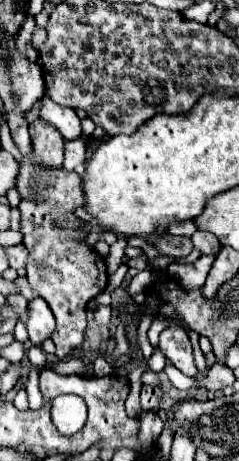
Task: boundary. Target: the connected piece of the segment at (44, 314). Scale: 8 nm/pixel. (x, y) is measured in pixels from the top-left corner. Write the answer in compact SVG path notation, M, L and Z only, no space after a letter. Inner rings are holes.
M34 298L30 302L30 318L26 322L26 328L30 334L30 342L34 346L40 346L54 332L54 328L56 328L54 314L42 298Z

